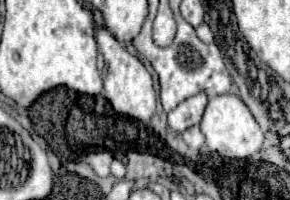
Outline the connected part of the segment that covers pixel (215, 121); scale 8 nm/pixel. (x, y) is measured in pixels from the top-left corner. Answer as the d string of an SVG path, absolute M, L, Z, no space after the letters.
M222 94L208 102L202 122L200 122L200 130L206 138L206 146L212 154L218 154L222 158L232 158L232 160L254 158L258 154L258 150L262 148L262 140L264 140L264 134L258 128L254 116L246 108L246 104L234 94Z

